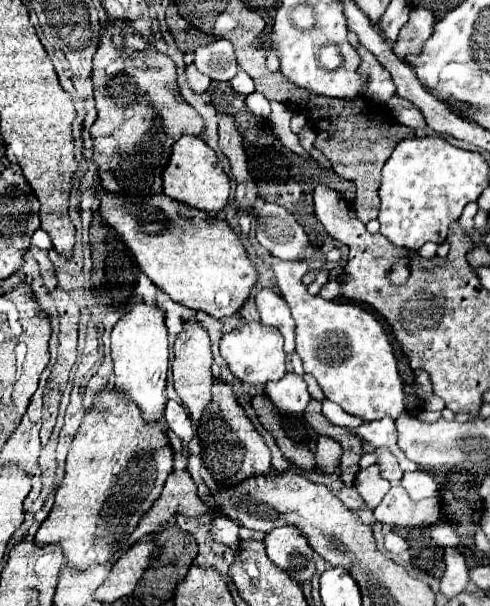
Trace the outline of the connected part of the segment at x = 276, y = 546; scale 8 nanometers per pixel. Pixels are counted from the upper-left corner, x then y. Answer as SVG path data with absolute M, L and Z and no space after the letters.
M284 525L268 531L264 535L266 553L272 563L280 565L288 575L300 585L314 575L314 551L306 539L306 535L294 527Z

